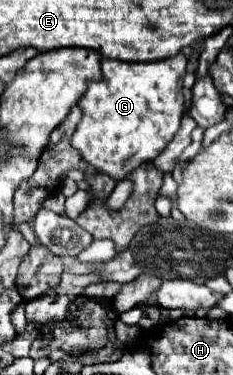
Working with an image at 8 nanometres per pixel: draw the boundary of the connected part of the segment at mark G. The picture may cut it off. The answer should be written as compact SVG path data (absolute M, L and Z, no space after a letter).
M183 54L157 62L123 62L103 58L103 80L93 82L81 96L81 122L71 146L101 174L125 180L135 168L151 162L173 140L183 118L183 76L187 60Z

